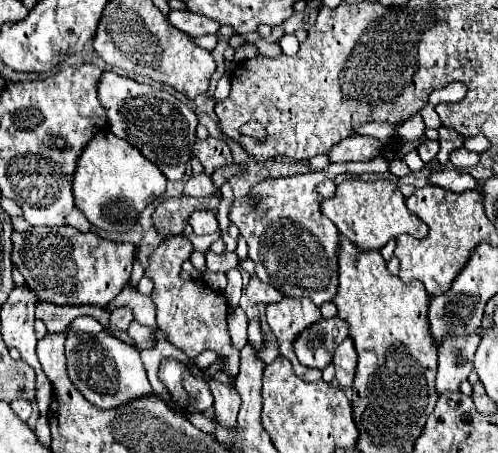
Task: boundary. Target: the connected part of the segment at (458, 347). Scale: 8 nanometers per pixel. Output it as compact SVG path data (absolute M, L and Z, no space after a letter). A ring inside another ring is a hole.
M445 335L443 343L439 343L439 363L435 387L437 393L443 391L459 391L461 381L473 369L473 355L477 351L481 335Z

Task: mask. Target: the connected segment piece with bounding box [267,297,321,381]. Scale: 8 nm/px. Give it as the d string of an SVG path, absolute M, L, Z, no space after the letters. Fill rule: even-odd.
M285 297L279 303L267 305L267 323L279 341L281 355L291 361L295 375L299 375L303 381L319 381L321 371L303 367L293 353L293 343L303 329L311 327L319 319L321 319L321 311L311 303L311 299Z

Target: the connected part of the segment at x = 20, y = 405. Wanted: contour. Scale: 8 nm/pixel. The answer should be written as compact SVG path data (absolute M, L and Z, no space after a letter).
M15 400L10 403L10 406L19 419L23 419L23 421L27 421L27 417L31 415L31 403L27 400Z

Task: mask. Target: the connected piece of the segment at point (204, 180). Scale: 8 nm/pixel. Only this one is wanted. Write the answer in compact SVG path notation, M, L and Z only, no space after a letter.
M201 173L201 175L191 175L191 177L187 179L187 183L185 183L183 193L189 195L189 197L209 197L209 195L215 195L215 197L223 199L221 191L213 185L211 177L205 175L205 173Z

